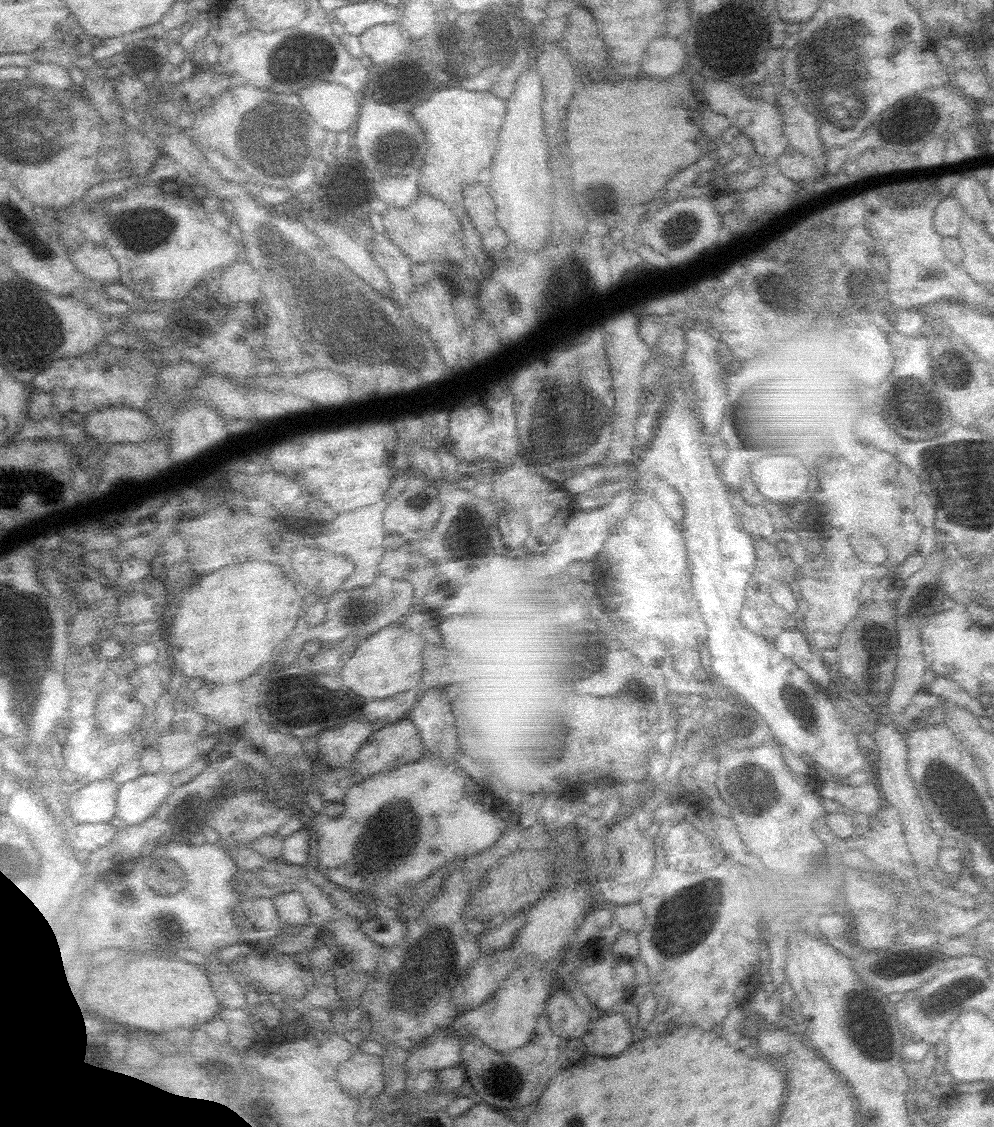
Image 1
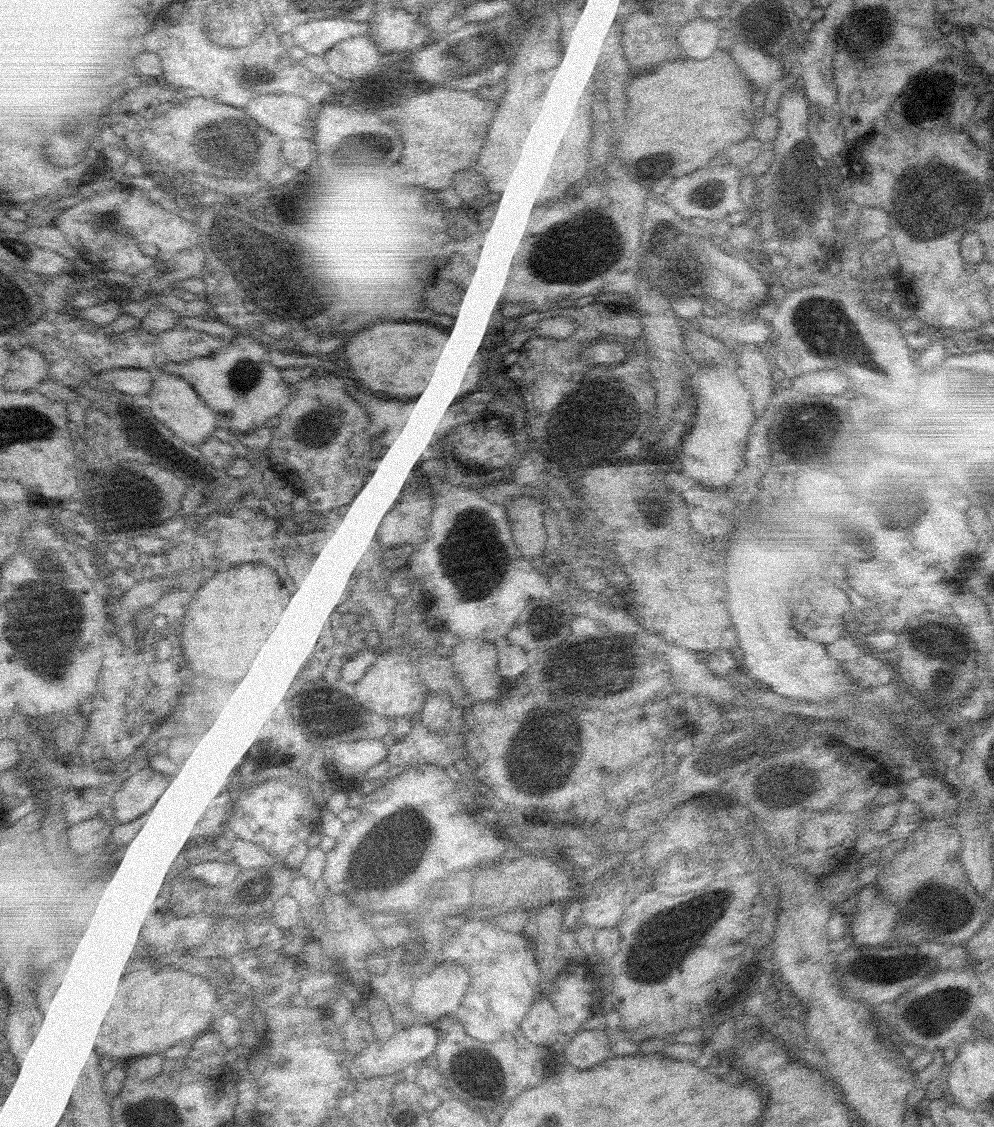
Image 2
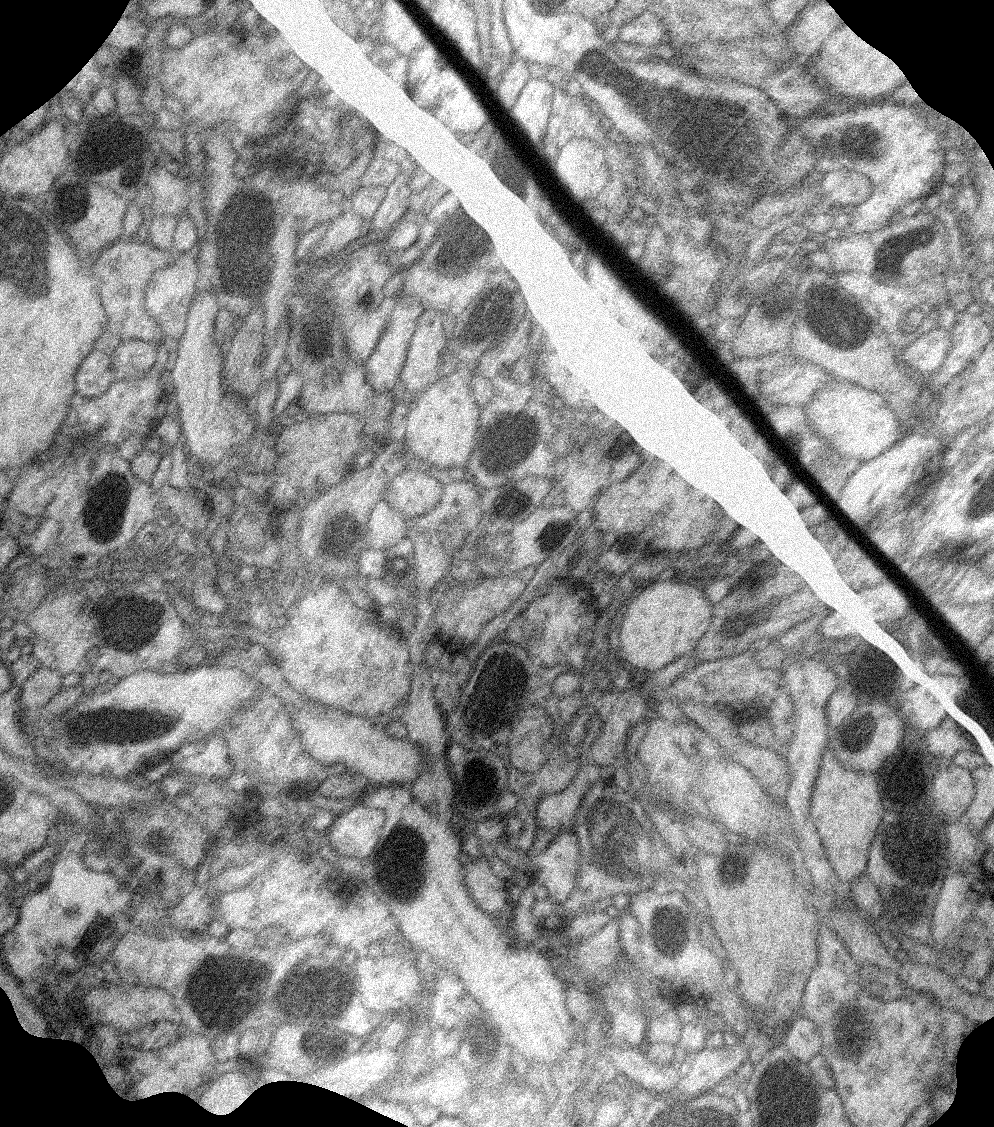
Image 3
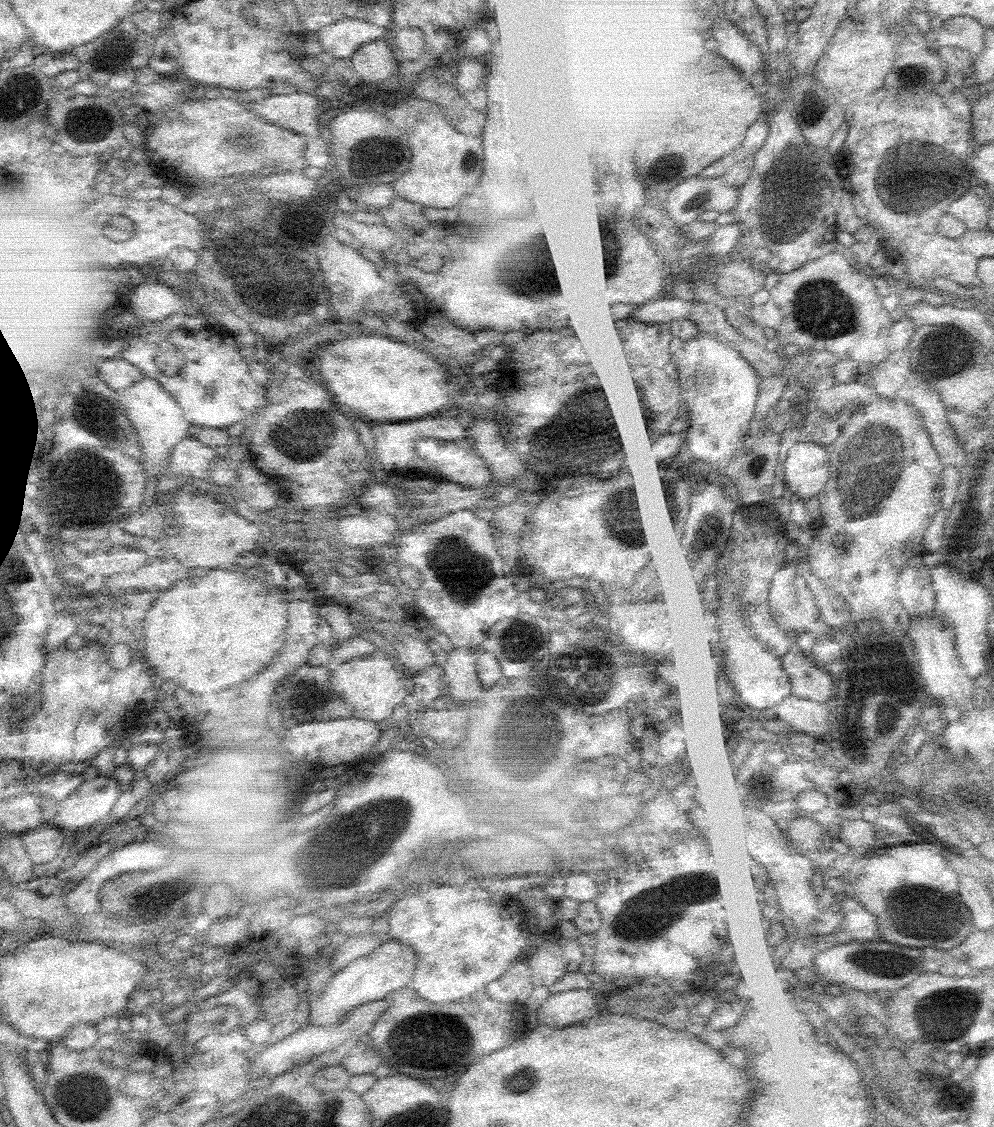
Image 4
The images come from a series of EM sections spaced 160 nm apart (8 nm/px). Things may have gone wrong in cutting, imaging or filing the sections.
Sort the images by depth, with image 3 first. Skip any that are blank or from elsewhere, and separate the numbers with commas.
3, 1, 2, 4

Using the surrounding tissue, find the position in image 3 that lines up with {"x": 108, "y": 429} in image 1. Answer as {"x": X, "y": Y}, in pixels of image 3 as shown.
{"x": 915, "y": 346}

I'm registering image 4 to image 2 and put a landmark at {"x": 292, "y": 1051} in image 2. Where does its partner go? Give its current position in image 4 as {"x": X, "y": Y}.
{"x": 218, "y": 1040}

